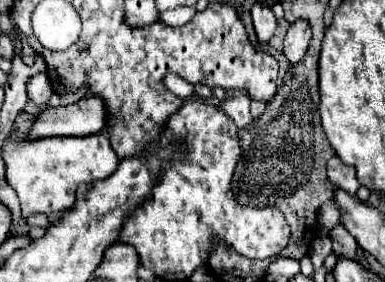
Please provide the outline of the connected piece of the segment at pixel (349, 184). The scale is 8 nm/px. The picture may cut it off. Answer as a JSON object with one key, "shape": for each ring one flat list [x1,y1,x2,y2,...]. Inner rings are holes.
{"shape":[[332,157,328,161,328,179,332,183,340,185,346,193,352,193,352,195,356,195,356,191,360,187,360,183,356,179,356,169,346,165,346,163,342,163,340,157]]}

